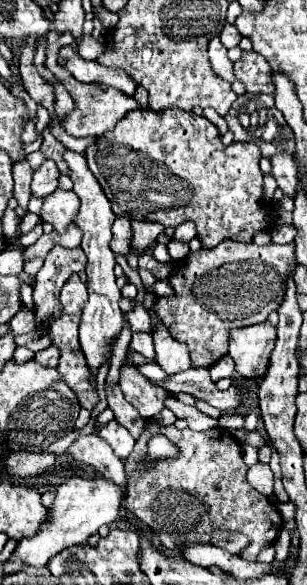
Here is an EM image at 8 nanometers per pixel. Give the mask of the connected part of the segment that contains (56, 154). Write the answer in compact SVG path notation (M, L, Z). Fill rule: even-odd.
M45 129L43 131L43 145L41 145L41 151L45 153L45 157L47 159L53 159L55 163L57 163L57 167L59 167L59 171L63 173L63 175L69 175L69 167L65 165L65 161L63 161L63 153L65 153L65 147L55 139L55 137L51 137L51 133L49 133L49 129Z

